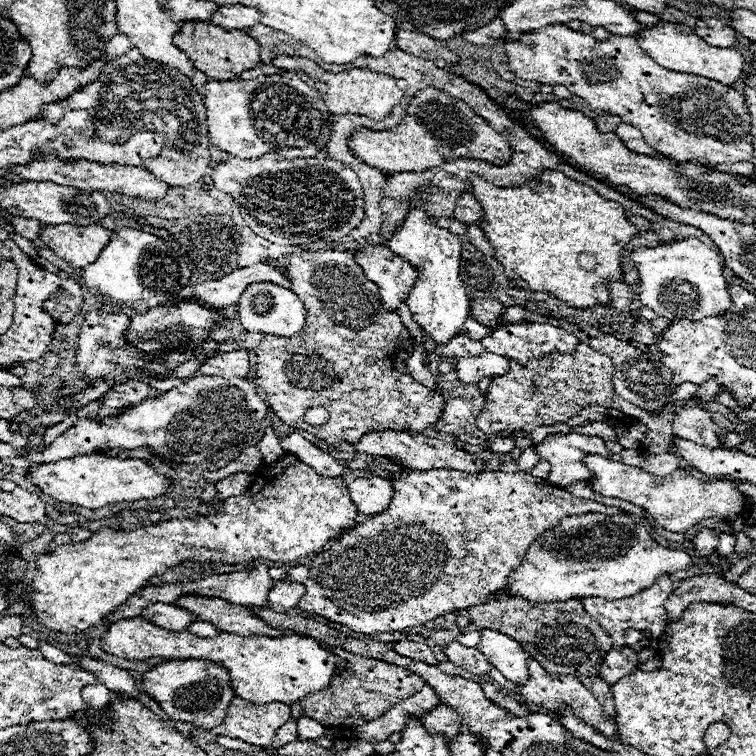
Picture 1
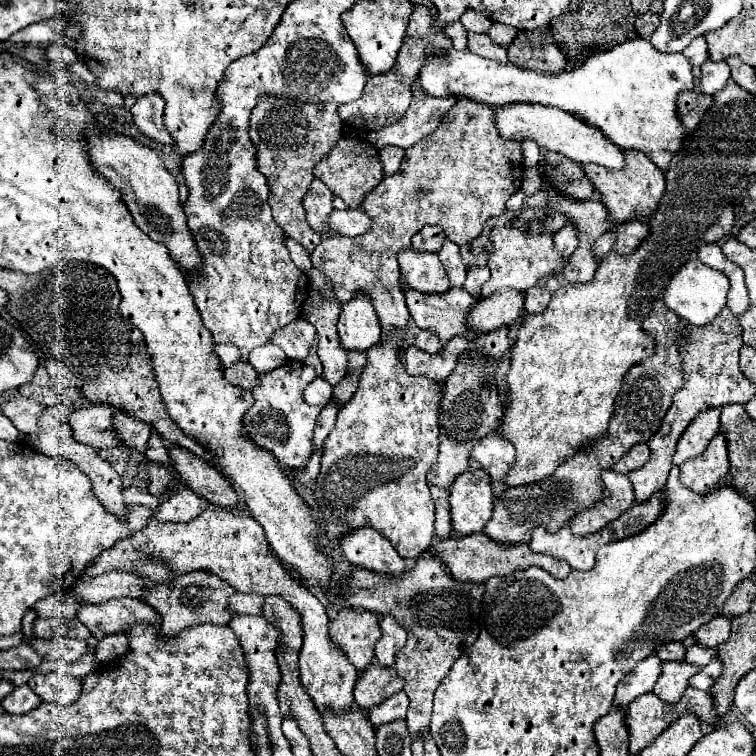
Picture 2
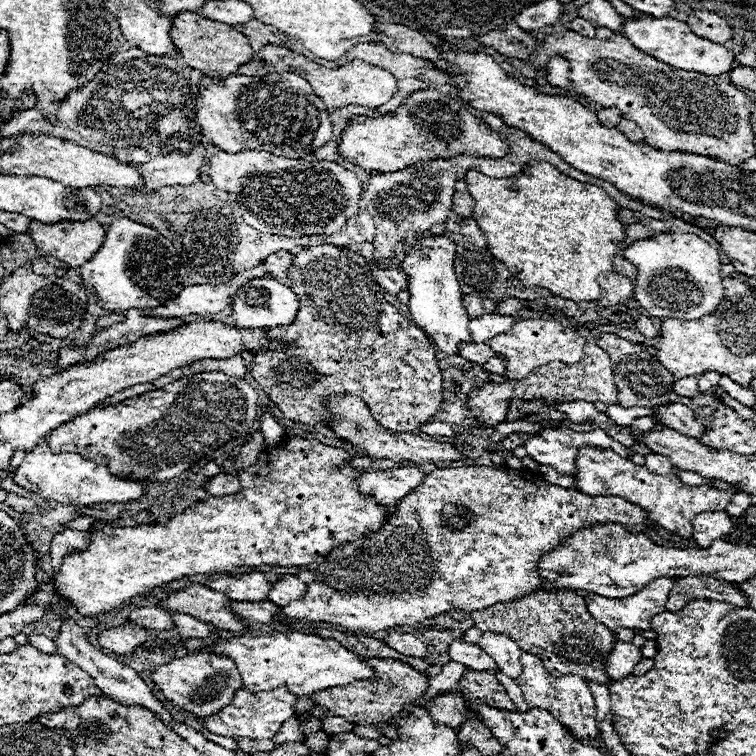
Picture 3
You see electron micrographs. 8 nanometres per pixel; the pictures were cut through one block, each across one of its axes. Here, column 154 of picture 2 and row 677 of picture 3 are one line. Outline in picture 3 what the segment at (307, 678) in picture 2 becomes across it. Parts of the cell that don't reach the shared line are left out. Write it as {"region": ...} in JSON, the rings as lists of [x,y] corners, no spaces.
{"region":[[[524,652],[524,656],[520,658],[522,664],[522,676],[516,680],[516,684],[520,686],[526,704],[532,708],[544,708],[548,712],[552,712],[552,716],[556,716],[556,720],[560,720],[572,736],[576,736],[578,740],[590,740],[596,738],[598,724],[594,720],[594,696],[588,688],[588,682],[576,674],[568,674],[568,676],[552,676],[550,672],[546,672],[542,660],[534,654]]]}

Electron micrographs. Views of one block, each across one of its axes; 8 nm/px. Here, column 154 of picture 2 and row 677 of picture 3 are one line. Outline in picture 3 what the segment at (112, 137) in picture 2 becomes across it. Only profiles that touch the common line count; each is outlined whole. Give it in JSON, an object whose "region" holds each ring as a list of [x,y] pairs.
{"region":[[[208,650],[204,652],[192,652],[182,658],[174,658],[172,662],[160,666],[152,680],[162,690],[166,700],[174,702],[178,708],[188,710],[192,714],[198,714],[200,718],[208,718],[220,708],[224,708],[228,702],[232,702],[234,692],[242,688],[242,678],[238,674],[236,664],[224,656],[224,654],[212,654]]]}

